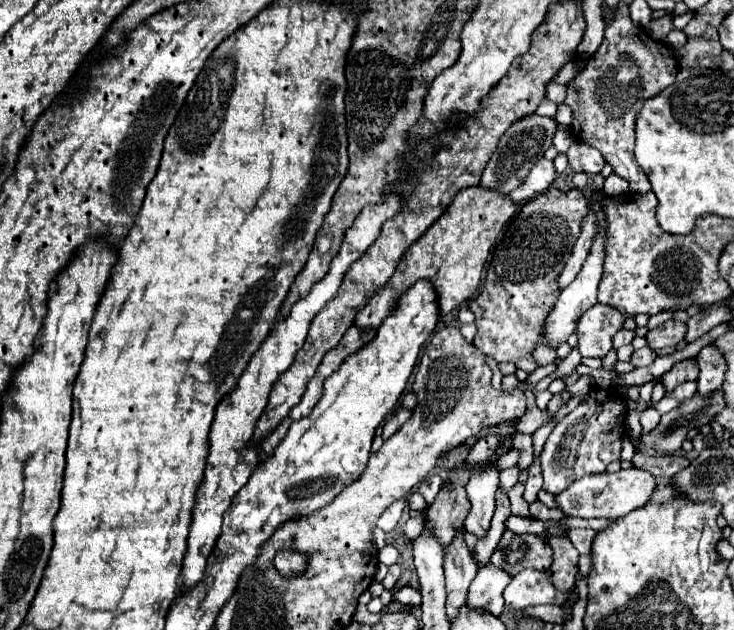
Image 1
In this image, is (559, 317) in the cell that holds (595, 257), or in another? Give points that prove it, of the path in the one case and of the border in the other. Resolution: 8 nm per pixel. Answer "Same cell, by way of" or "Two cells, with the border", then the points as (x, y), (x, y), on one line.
Same cell, by way of (586, 287)

